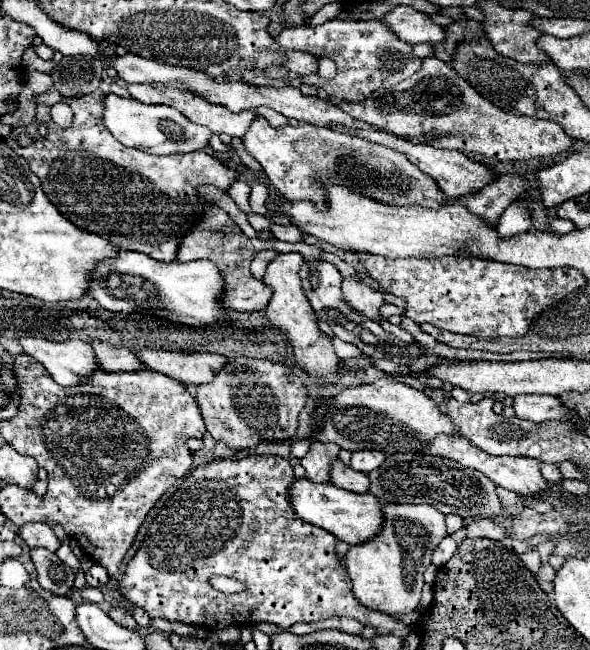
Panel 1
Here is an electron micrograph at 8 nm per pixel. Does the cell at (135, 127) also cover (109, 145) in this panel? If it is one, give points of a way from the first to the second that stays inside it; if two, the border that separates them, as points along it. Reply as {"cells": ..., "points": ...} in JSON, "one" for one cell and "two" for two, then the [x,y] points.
{"cells":"two","points":[[107,93],[103,120],[106,129],[122,145],[139,149],[144,151],[144,153],[152,155],[188,154],[208,150]]}

